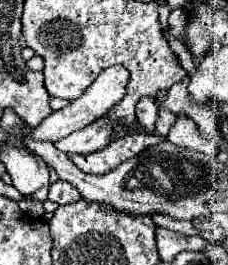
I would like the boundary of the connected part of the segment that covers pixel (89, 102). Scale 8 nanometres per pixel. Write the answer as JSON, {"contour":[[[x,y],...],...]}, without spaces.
{"contour":[[[110,67],[106,71],[102,71],[98,75],[98,79],[88,87],[88,91],[78,97],[76,101],[72,101],[70,105],[66,105],[64,109],[60,111],[54,111],[50,113],[38,127],[32,129],[32,139],[38,139],[38,141],[50,141],[50,143],[56,143],[60,139],[64,139],[66,135],[78,131],[78,129],[84,129],[86,125],[94,123],[96,119],[104,117],[106,109],[110,109],[114,103],[118,103],[118,99],[122,99],[122,95],[126,93],[126,83],[128,83],[128,71],[124,67]]]}

